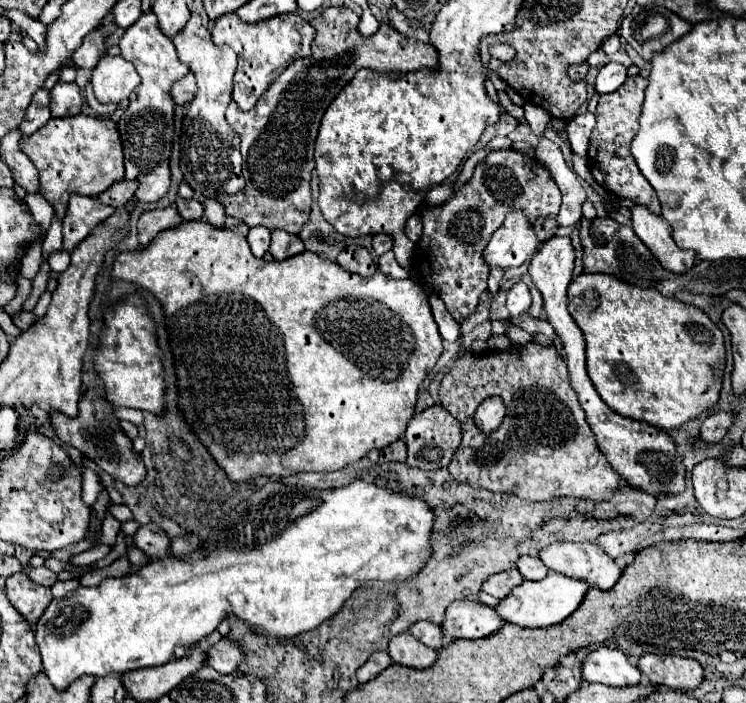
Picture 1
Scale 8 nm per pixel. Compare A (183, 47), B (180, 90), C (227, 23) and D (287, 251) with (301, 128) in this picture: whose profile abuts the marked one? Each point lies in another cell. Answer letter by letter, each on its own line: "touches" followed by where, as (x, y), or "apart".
A: touches (239, 150)
B: apart
C: touches (279, 73)
D: touches (284, 230)

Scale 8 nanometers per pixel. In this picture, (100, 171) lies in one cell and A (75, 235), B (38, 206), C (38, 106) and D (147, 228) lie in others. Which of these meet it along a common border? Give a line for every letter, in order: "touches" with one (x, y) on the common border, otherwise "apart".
A: touches (66, 210)
B: touches (51, 206)
C: touches (38, 128)
D: apart

